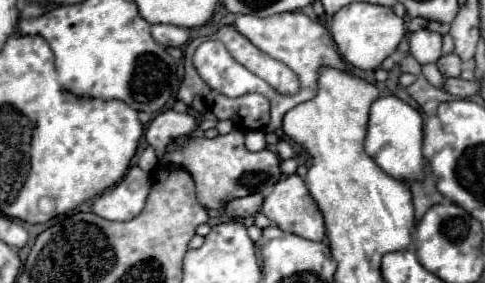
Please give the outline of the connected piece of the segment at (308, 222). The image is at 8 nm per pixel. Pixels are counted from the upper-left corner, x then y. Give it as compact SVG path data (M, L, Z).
M291 174L287 176L285 180L277 182L273 186L273 190L265 196L265 202L263 202L263 208L261 212L273 222L277 224L281 230L285 232L291 232L291 234L297 234L301 238L307 238L307 240L323 240L325 236L325 224L323 224L323 216L315 204L315 200L311 198L305 182L297 176L297 174Z

